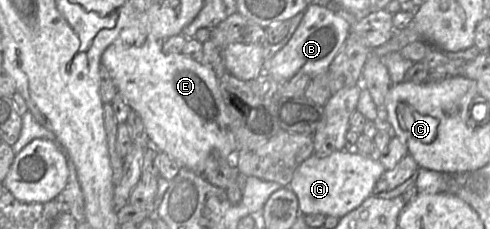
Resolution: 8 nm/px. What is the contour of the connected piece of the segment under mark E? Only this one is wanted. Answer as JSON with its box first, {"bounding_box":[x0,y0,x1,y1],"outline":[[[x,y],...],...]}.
{"bounding_box":[101,35,236,175],"outline":[[[148,35],[143,45],[135,46],[118,38],[101,57],[101,66],[112,77],[118,94],[141,116],[149,137],[147,148],[168,154],[200,175],[209,159],[232,162],[236,142],[229,129],[229,111],[218,77],[183,53],[165,53],[163,41]]]}

